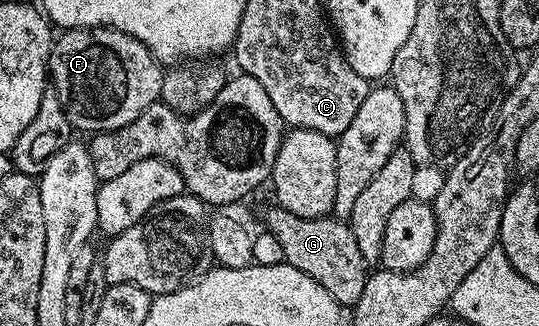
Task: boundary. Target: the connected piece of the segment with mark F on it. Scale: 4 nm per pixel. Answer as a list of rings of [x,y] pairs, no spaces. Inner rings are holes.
[[[109,27],[67,29],[59,34],[50,46],[48,77],[75,130],[83,129],[86,135],[93,135],[124,127],[124,123],[132,123],[140,111],[161,98],[163,66],[152,56],[150,49],[140,43],[140,39]]]

